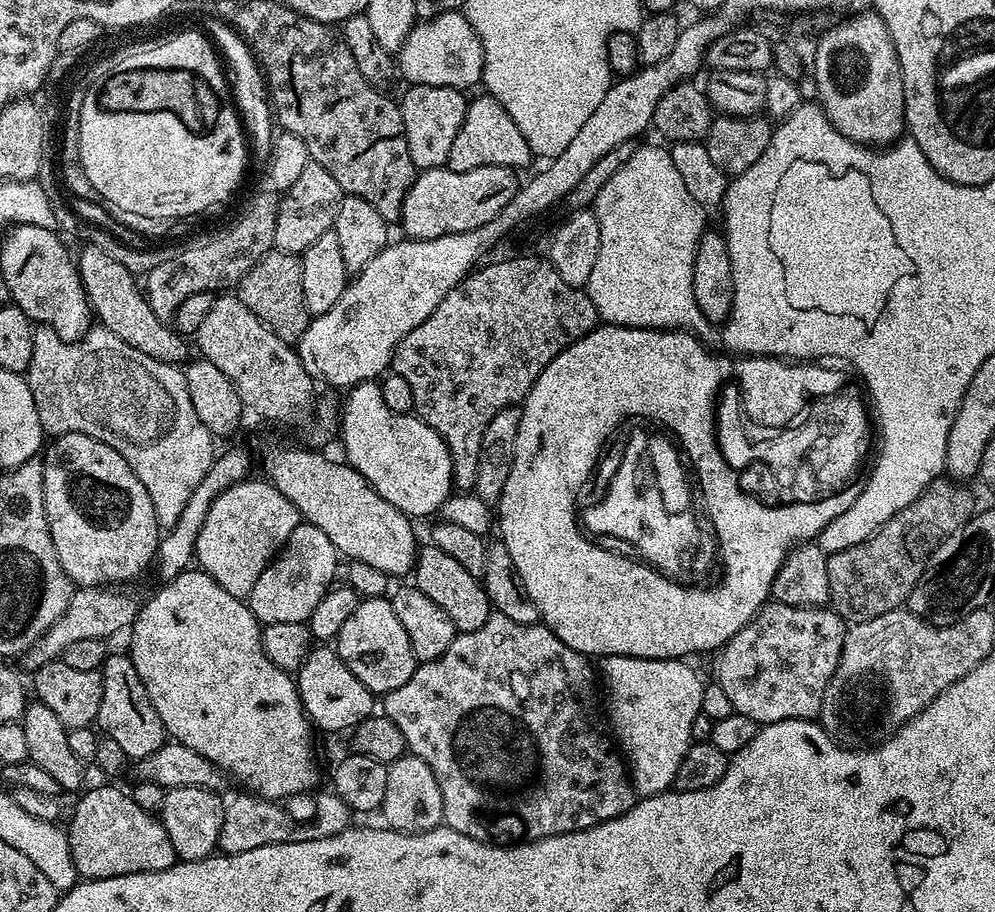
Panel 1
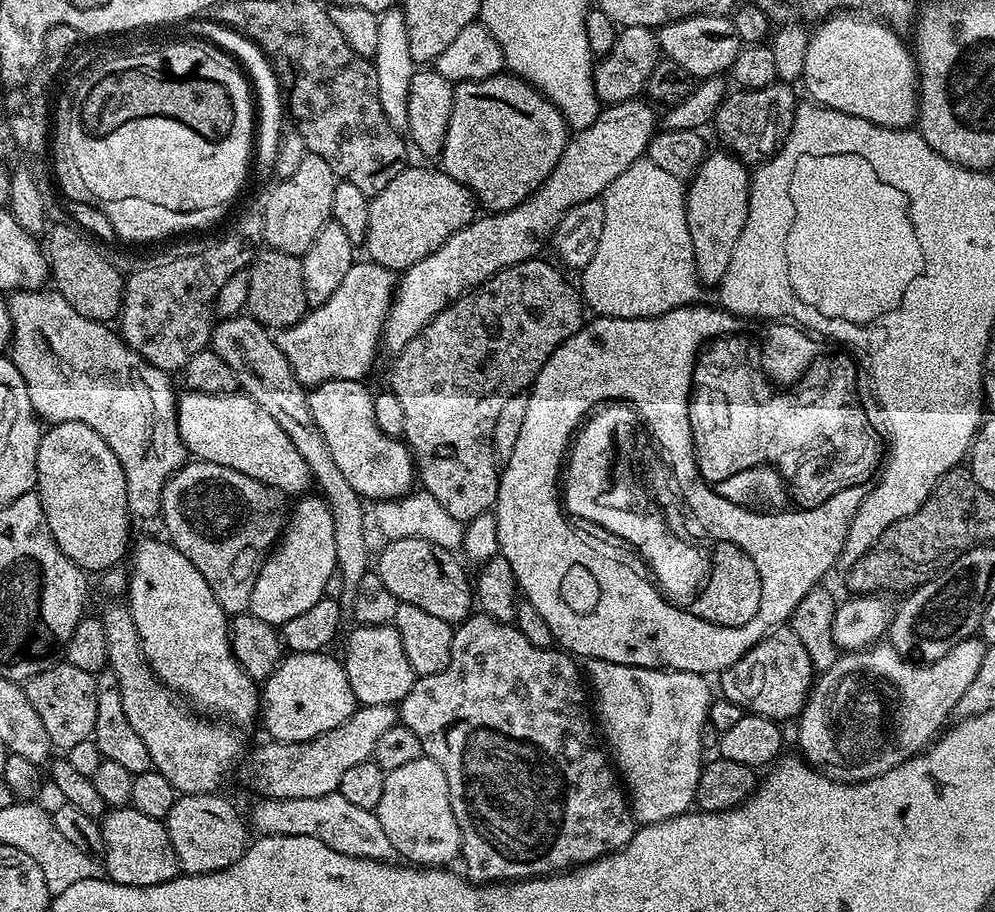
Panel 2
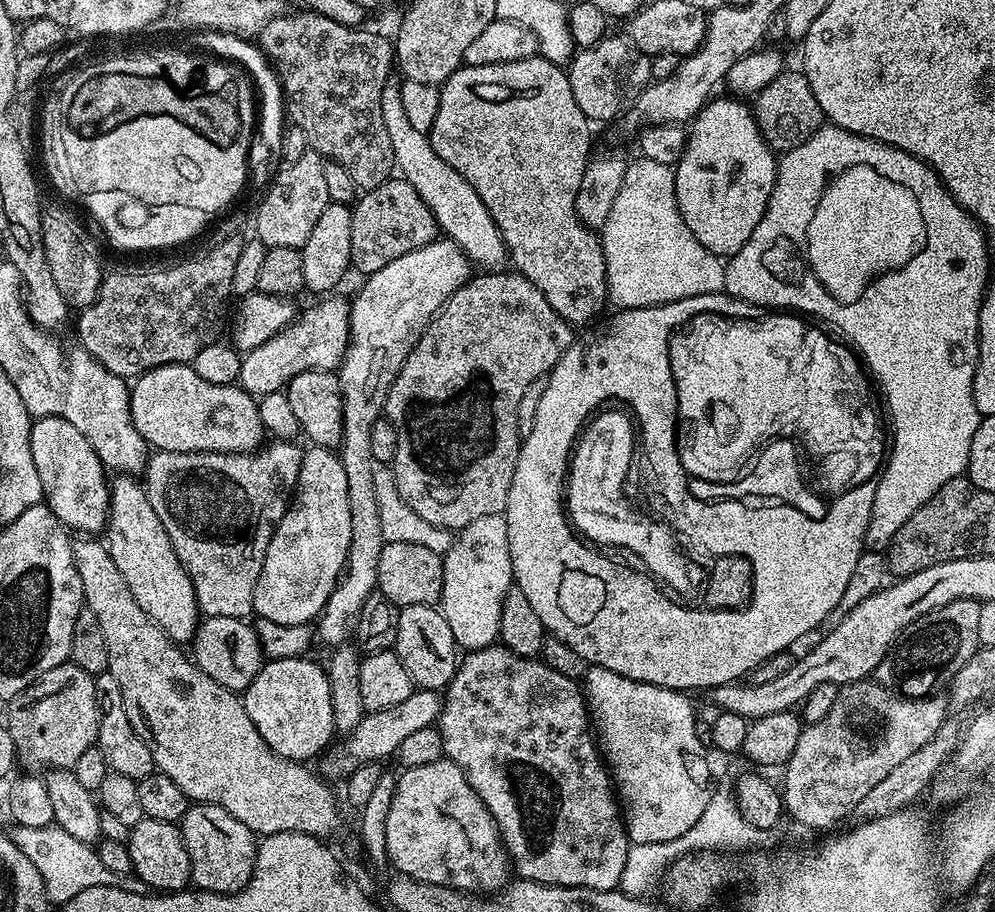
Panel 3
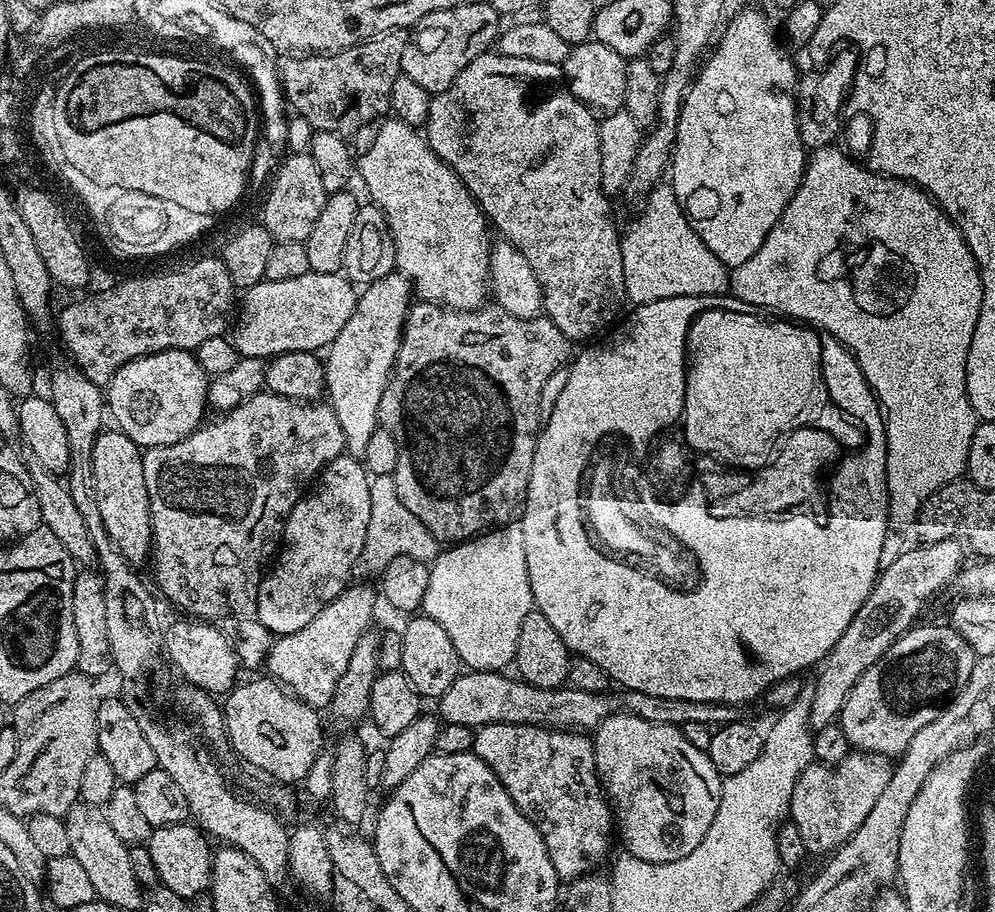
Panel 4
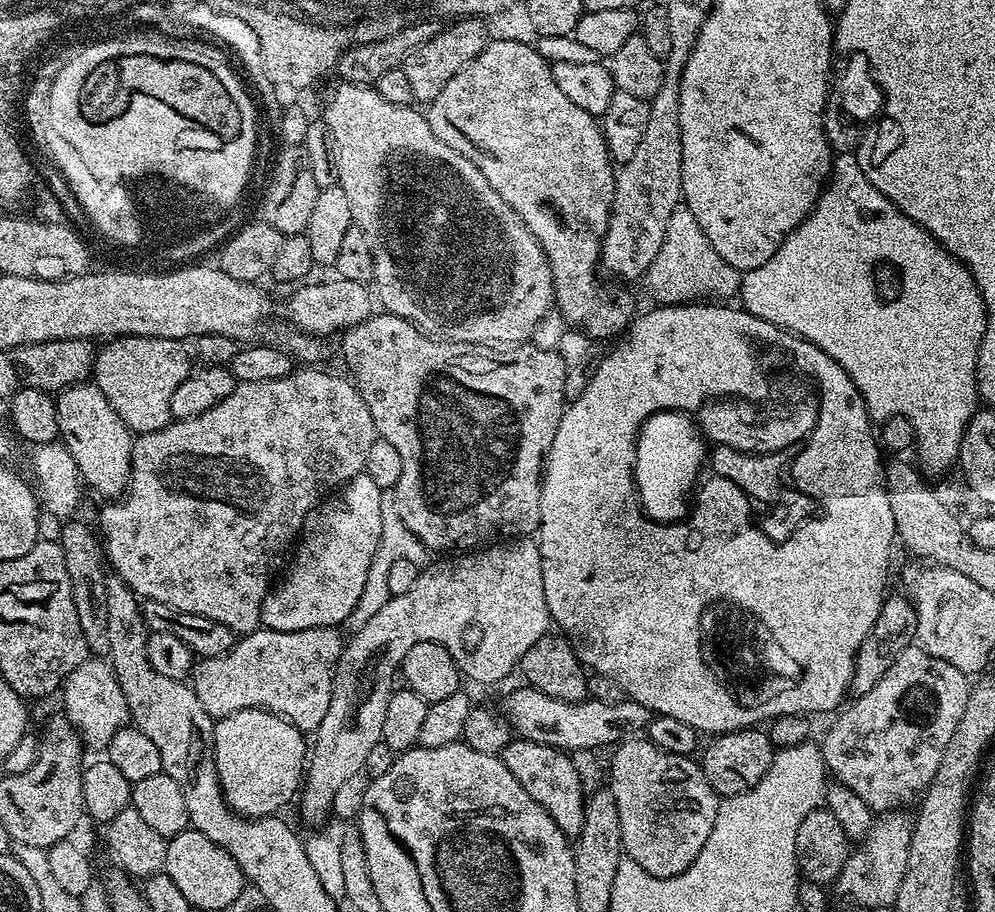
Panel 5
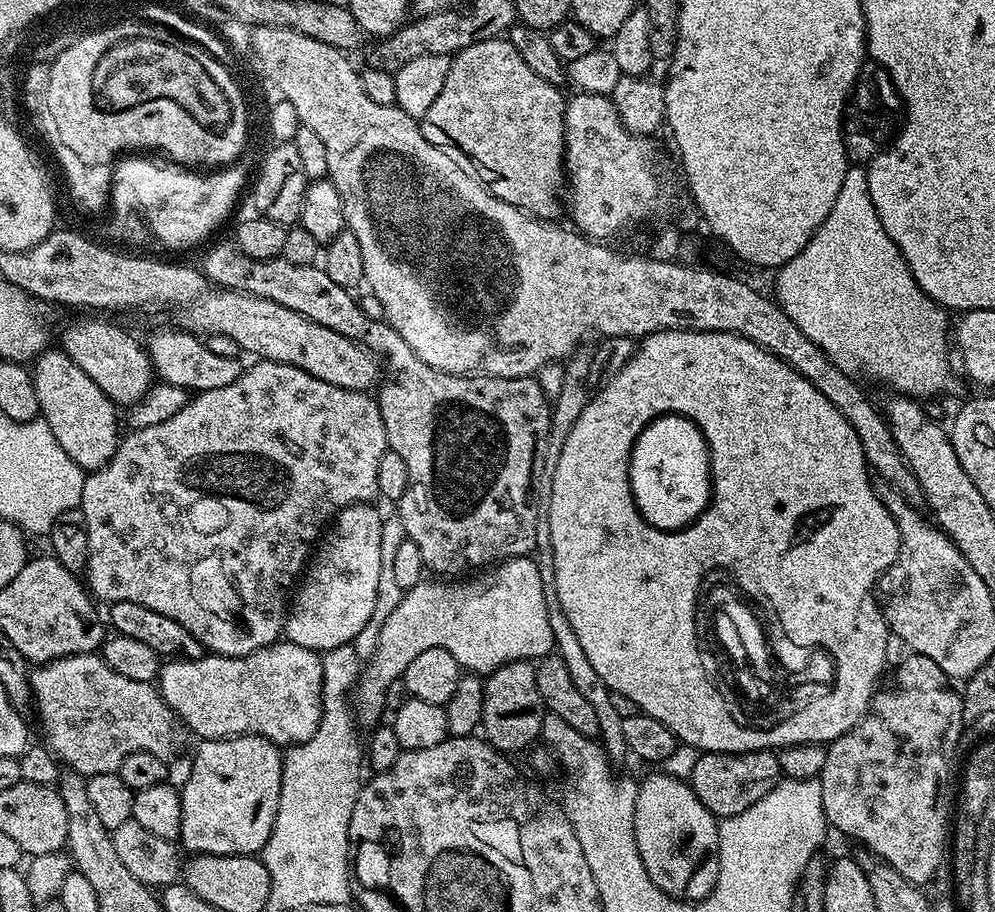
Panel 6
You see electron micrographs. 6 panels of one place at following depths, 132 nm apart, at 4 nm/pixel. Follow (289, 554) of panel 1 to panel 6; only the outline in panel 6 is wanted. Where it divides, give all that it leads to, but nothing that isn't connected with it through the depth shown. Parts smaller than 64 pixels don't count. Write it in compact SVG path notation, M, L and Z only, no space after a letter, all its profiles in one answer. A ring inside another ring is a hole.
M371 503L352 504L337 512L322 539L315 545L310 563L294 589L286 609L283 635L287 643L306 646L306 650L326 653L343 644L351 644L374 614L374 598L378 598L378 570L382 570L382 512Z

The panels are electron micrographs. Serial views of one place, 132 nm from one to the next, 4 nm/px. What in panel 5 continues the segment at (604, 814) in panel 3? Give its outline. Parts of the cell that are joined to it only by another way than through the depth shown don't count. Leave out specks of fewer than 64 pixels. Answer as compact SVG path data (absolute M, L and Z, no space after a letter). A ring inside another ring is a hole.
M514 738L499 754L500 760L522 782L526 794L538 802L554 818L558 830L562 830L569 838L576 838L583 826L583 816L586 803L585 781L579 770L575 768L571 755L561 752L559 748L551 748L538 742L530 742L523 738Z

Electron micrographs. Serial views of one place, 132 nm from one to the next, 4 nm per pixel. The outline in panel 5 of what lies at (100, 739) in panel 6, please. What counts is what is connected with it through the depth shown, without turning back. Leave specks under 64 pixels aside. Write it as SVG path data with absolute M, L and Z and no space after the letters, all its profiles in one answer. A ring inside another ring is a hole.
M89 658L83 660L64 679L63 692L65 712L63 712L63 715L68 723L76 729L76 735L89 749L107 749L110 738L114 738L114 734L129 723L130 717L126 706L126 698L122 698L118 678L107 659Z

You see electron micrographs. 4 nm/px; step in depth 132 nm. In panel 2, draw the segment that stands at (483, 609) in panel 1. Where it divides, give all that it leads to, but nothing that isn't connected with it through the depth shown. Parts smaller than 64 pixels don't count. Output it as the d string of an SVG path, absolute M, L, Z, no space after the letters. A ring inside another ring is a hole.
M398 538L383 546L380 557L375 557L374 571L399 603L418 606L426 614L434 614L434 618L442 618L442 622L453 626L473 615L474 584L464 573L461 557L456 552L422 538Z

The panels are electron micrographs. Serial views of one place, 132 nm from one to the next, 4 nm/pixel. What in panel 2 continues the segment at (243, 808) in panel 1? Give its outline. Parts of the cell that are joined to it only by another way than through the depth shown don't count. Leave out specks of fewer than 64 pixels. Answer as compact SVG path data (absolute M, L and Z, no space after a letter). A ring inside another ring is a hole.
M331 792L322 798L260 798L257 801L252 808L250 828L253 833L260 836L318 838L318 842L330 846L330 850L338 850L354 858L381 862L392 862L397 859L394 846L390 846L390 838L386 838L386 830L382 830L382 822L378 822L376 813L362 810L362 806L353 806L351 802L346 802L346 798L342 798L339 792Z

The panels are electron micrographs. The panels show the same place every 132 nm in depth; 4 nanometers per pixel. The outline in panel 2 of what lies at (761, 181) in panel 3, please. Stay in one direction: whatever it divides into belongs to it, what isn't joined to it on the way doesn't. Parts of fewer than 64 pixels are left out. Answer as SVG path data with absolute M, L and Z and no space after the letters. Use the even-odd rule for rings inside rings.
M727 150L709 151L700 168L686 184L686 226L690 226L690 242L694 246L694 262L701 285L720 285L724 280L738 234L746 226L748 199L752 182L749 165Z

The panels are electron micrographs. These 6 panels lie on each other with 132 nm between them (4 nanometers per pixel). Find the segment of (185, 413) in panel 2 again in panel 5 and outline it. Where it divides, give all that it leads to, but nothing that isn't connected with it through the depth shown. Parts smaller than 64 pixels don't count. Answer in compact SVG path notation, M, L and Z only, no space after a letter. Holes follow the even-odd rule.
M117 336L105 344L108 345L94 356L96 388L102 390L106 402L114 406L114 414L122 418L129 432L162 430L172 420L170 402L174 390L186 382L194 368L189 349L187 352L179 340L153 336Z

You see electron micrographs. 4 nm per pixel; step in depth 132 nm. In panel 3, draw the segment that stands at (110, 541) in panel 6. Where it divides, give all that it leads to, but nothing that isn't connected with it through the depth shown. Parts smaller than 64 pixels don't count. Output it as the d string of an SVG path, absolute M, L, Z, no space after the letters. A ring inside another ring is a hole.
M280 440L277 444L265 443L255 452L161 452L153 451L149 455L146 465L146 491L150 506L154 506L154 514L162 522L166 534L172 543L174 554L182 562L182 566L188 571L188 577L192 580L196 601L204 616L225 616L226 618L238 618L239 620L251 617L254 606L254 586L258 586L258 574L262 574L262 562L266 558L266 550L270 546L270 538L278 526L278 522L284 517L284 512L289 506L290 500L284 497L284 487L289 487L290 482L295 481L298 469L302 466L302 448L291 444L288 440Z

